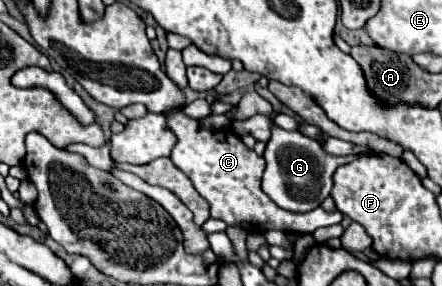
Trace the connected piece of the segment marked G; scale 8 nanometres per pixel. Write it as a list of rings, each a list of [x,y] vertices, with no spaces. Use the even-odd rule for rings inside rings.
[[[271,121],[271,139],[265,149],[265,173],[263,173],[263,191],[281,207],[293,213],[307,213],[317,209],[323,199],[331,195],[333,173],[339,165],[351,161],[351,157],[333,157],[325,153],[319,141],[305,137],[299,131],[283,131]]]

